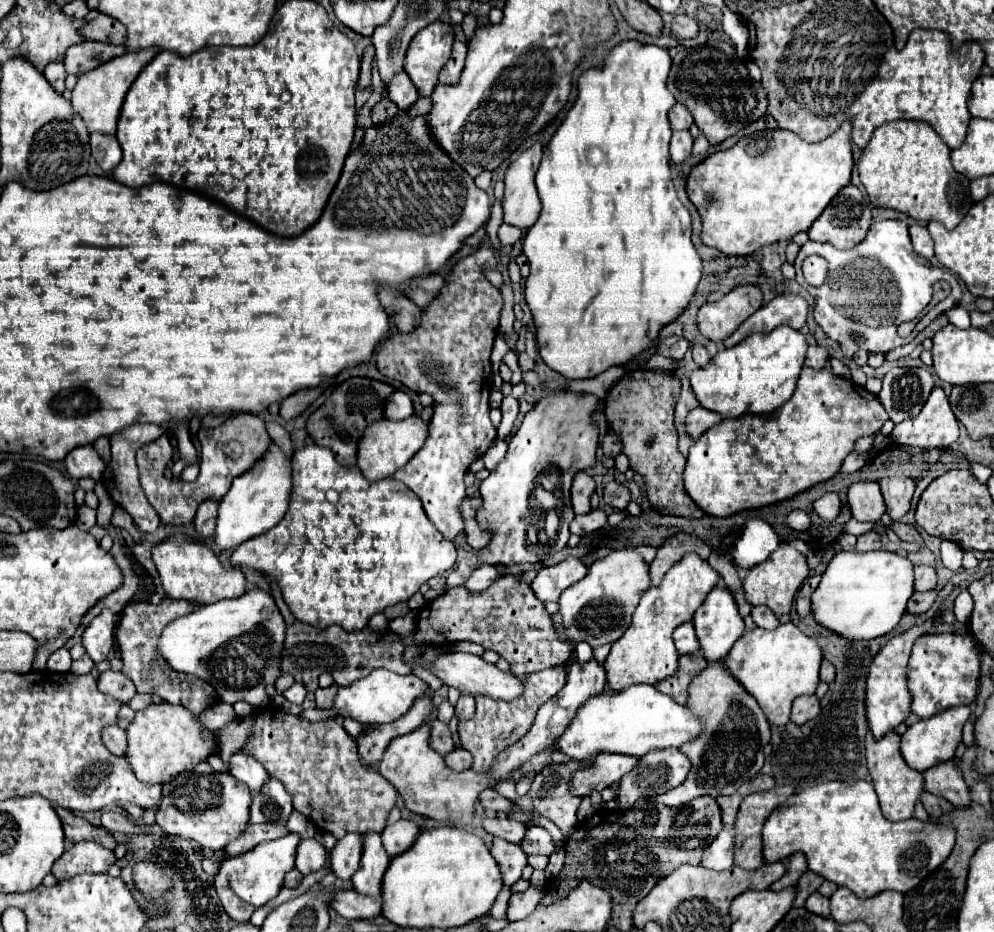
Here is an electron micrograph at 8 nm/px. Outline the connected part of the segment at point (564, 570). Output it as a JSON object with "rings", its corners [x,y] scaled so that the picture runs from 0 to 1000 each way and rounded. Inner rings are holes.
{"rings":[[[572,598],[556,608],[548,608],[542,611],[540,619],[534,626],[534,632],[538,634],[540,643],[550,647],[550,645],[562,645],[562,638],[576,626],[580,626],[582,621],[587,621],[591,617],[591,608],[578,600]]]}

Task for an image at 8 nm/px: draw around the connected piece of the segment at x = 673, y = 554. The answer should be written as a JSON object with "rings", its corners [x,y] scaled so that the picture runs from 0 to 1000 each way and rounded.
{"rings":[[[683,572],[679,576],[675,576],[667,587],[661,589],[661,598],[659,602],[653,606],[655,613],[655,626],[663,628],[667,617],[689,598],[689,593],[701,593],[703,598],[711,600],[715,589],[699,574],[691,574],[691,572]]]}

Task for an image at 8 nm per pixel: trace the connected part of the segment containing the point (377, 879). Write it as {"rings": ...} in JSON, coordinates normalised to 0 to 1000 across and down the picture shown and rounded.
{"rings":[[[383,894],[365,896],[365,915],[363,930],[355,939],[355,952],[361,958],[381,962],[383,960],[383,943],[391,930],[391,917],[383,907]]]}

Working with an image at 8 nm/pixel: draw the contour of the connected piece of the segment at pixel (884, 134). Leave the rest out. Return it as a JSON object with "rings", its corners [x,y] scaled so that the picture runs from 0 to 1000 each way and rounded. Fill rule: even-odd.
{"rings":[[[906,128],[880,138],[862,181],[880,222],[900,224],[923,237],[945,237],[951,246],[959,246],[975,229],[979,216],[975,192],[959,181],[955,164],[957,160],[933,132]]]}

